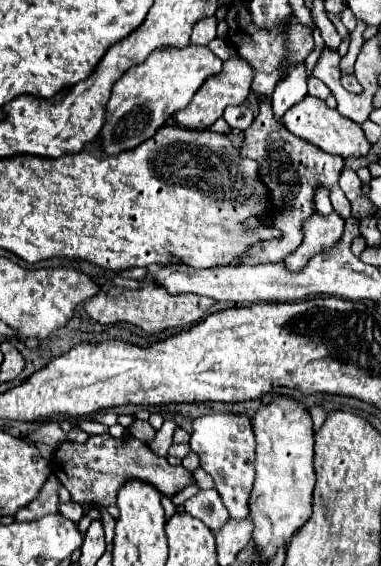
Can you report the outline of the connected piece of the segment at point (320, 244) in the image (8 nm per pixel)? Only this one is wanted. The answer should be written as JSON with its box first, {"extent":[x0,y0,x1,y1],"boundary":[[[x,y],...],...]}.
{"extent":[285,210,343,270],"boundary":[[[315,210],[307,222],[303,222],[303,242],[295,252],[285,258],[289,270],[301,270],[315,254],[331,248],[343,236],[343,218],[339,212],[323,216]]]}

